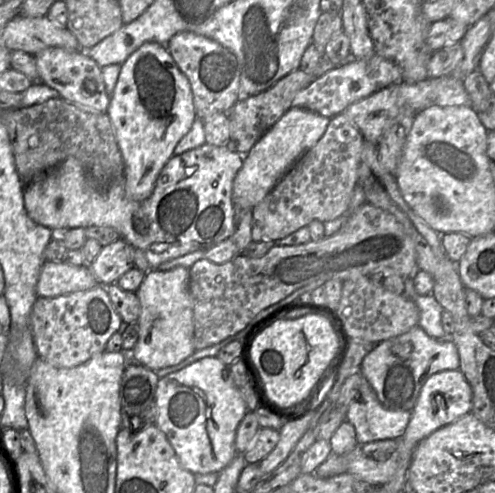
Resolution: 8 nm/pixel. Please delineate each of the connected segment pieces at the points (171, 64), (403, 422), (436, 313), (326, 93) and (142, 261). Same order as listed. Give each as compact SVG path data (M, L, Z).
M146 42L126 59L121 65L106 114L113 125L116 142L124 162L126 195L131 200L142 202L152 195L161 170L174 155L178 142L189 132L197 119L191 85L166 46Z
M363 376L345 415L345 420L355 428L358 444L399 438L404 434L410 418L411 411L385 409Z
M411 277L404 279L405 290L403 295L411 299L419 309L418 326L432 338L439 340L450 338L450 336L445 334L441 323L443 307L433 294L419 295L414 289L413 280Z
M374 54L369 59L351 58L316 78L306 88L299 91L292 101L292 107L304 108L332 118L342 113L351 104L401 80L402 71L399 66L378 54Z
M135 249L134 267L146 273L136 294L140 301L139 338L131 359L153 370L174 366L195 353L193 299L189 291L190 271L183 266L168 271L151 269L145 253Z

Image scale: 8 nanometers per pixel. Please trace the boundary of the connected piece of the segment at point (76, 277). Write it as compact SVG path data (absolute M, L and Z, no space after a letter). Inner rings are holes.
M46 261L36 285L37 297L58 297L86 291L99 285L89 265L75 266L64 261Z

